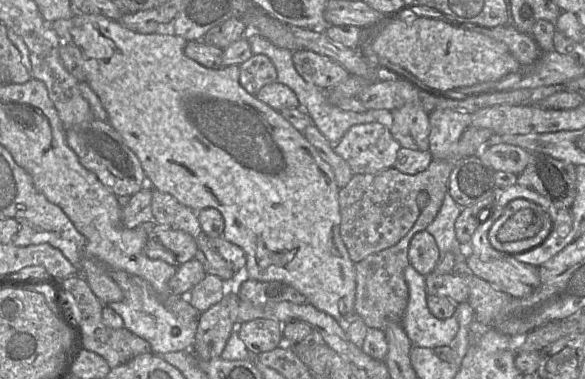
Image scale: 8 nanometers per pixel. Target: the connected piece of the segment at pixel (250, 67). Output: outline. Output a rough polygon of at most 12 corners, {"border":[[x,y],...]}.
{"border":[[252,55],[240,65],[239,80],[256,95],[277,81],[266,55]]}

